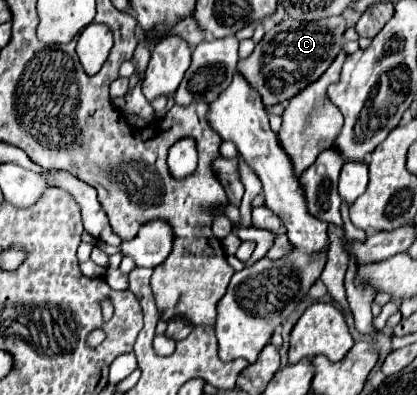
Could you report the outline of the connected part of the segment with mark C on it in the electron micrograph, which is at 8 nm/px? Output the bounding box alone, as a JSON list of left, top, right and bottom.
[236,16,346,106]

